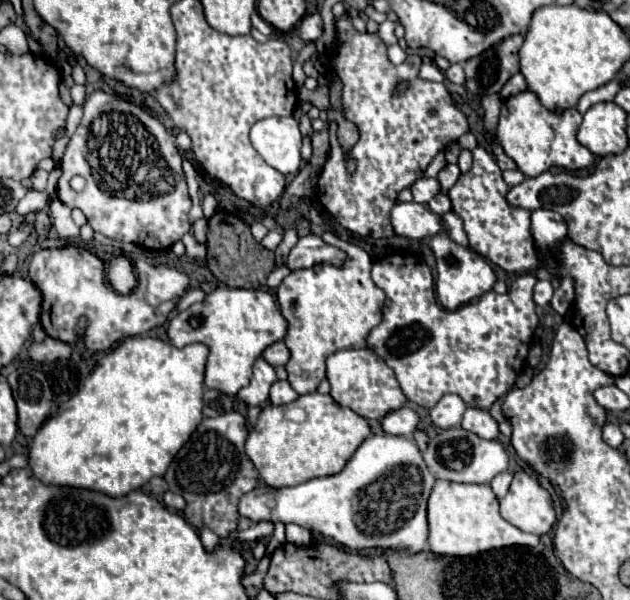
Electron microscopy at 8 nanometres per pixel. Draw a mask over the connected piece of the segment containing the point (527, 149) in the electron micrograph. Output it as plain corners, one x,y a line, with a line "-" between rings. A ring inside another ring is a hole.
521,92
503,102
495,134
503,152
517,164
517,168
525,176
539,176
541,172
547,172
551,166
579,170
591,166
595,160
595,156
575,138
581,118
583,116
575,108
569,108
561,114
549,112
545,106
539,104
533,92

